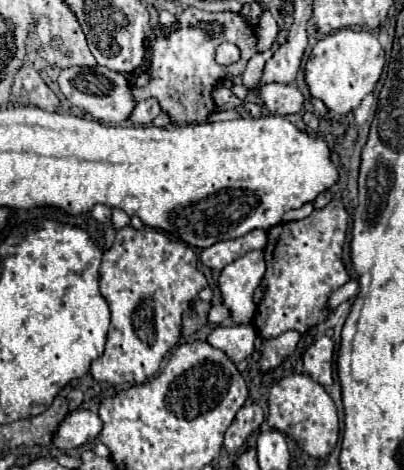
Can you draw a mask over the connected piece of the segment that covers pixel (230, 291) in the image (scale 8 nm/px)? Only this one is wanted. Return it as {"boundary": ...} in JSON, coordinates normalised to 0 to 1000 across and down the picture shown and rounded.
{"boundary":[[[646,532],[611,536],[592,553],[547,574],[542,621],[582,689],[616,689],[631,668],[626,621],[656,583],[656,553]]]}

